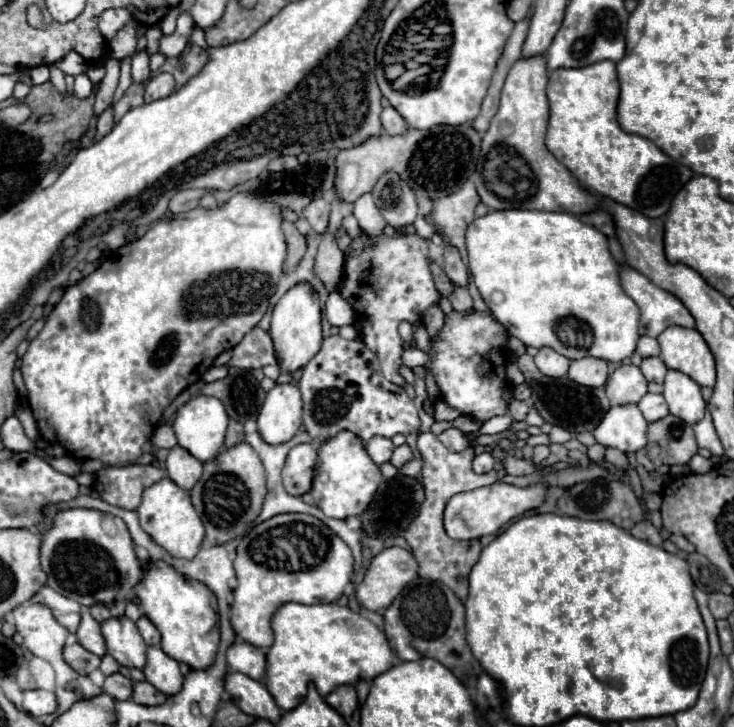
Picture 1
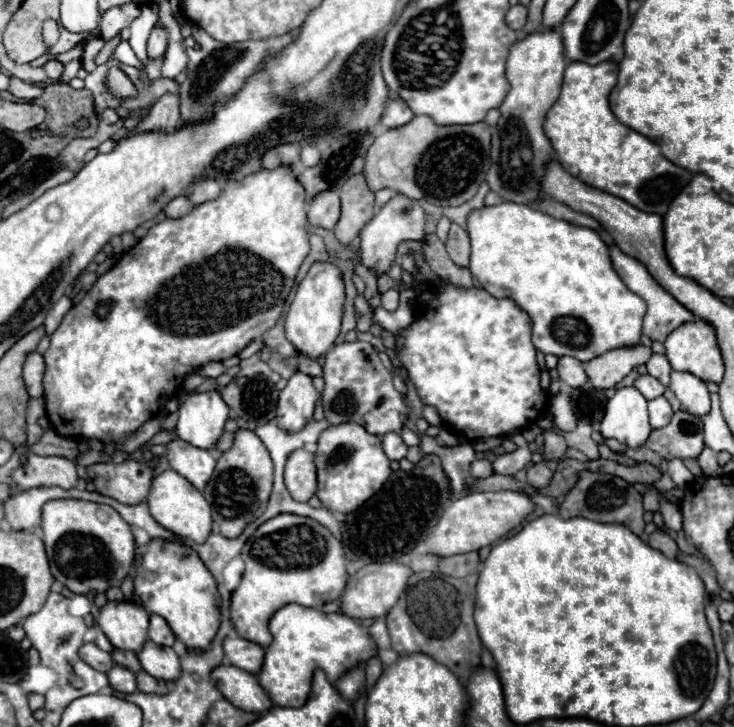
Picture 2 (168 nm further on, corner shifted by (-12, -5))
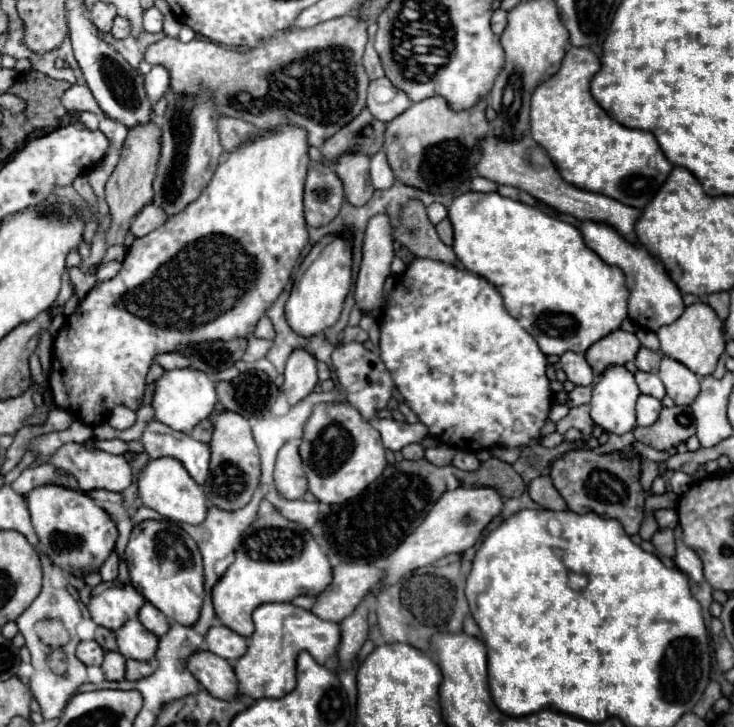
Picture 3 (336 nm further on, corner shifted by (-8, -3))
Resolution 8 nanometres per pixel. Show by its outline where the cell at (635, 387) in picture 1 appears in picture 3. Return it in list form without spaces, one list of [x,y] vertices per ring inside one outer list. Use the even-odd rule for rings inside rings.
[[[638,371],[636,373],[636,383],[640,387],[640,391],[644,395],[652,395],[656,399],[662,399],[666,395],[666,389],[660,381],[660,377],[656,373],[646,373],[646,371]]]

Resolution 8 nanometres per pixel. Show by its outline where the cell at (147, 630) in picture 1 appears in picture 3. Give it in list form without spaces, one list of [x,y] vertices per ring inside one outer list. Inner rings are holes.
[[[146,601],[140,611],[138,611],[138,619],[140,623],[154,635],[160,637],[160,633],[166,633],[168,631],[168,625],[170,621],[166,619],[166,615],[162,611],[158,611],[150,601]]]

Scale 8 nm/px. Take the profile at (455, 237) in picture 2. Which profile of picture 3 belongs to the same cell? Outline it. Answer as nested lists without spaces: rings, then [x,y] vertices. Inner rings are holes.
[[[442,219],[438,225],[436,225],[436,231],[438,231],[438,237],[446,243],[446,245],[452,245],[452,225],[448,219]]]

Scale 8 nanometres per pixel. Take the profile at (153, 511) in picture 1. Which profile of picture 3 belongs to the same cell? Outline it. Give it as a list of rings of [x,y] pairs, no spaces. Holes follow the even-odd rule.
[[[174,457],[150,459],[144,465],[144,469],[140,471],[136,483],[138,483],[140,501],[146,507],[158,511],[162,517],[172,519],[172,521],[184,521],[190,525],[200,525],[200,521],[204,521],[206,511],[208,511],[206,495],[200,489],[200,485],[196,485],[196,481],[192,481],[192,477],[184,469],[184,465],[180,465],[180,461],[176,461]]]

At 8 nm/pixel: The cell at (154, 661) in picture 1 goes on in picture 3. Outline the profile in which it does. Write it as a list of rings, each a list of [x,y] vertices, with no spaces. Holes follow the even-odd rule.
[[[128,619],[120,629],[116,629],[116,643],[118,651],[126,659],[138,659],[138,661],[150,661],[156,655],[156,641],[158,637],[144,629],[138,619]]]

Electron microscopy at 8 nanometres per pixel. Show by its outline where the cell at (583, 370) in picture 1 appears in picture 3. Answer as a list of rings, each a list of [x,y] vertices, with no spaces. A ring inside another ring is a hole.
[[[616,329],[610,335],[596,341],[586,351],[586,361],[592,365],[596,373],[602,373],[612,363],[624,365],[628,361],[634,361],[638,349],[640,349],[640,341],[636,339],[634,333]]]

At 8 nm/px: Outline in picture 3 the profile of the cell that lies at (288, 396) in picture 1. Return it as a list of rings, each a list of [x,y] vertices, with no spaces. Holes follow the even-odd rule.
[[[294,349],[284,371],[284,393],[290,403],[314,391],[318,383],[318,359],[306,349]]]

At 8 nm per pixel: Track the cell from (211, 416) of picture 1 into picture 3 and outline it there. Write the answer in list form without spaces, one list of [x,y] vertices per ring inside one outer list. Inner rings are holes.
[[[182,367],[182,369],[170,369],[162,373],[162,377],[156,381],[156,389],[150,405],[154,407],[156,421],[172,427],[174,431],[190,433],[194,425],[198,425],[202,419],[208,419],[214,413],[216,401],[218,397],[216,397],[212,377],[198,369]]]

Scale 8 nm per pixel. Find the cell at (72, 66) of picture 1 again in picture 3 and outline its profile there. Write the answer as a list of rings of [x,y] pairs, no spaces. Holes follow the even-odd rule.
[[[116,17],[114,27],[112,27],[112,35],[118,37],[118,39],[130,35],[130,21],[126,17]]]

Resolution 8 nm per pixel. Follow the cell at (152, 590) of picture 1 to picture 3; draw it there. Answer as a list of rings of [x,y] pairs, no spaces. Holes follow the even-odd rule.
[[[148,519],[138,523],[132,529],[124,559],[128,563],[132,587],[156,605],[156,609],[170,621],[180,621],[182,625],[192,625],[192,621],[196,621],[200,601],[204,599],[202,557],[196,541],[176,521]]]

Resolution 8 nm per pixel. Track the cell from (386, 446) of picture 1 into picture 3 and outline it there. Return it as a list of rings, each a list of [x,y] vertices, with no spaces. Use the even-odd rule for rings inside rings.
[[[378,419],[376,429],[382,435],[384,447],[392,451],[400,451],[402,447],[410,443],[420,443],[428,435],[428,429],[420,423],[412,425],[412,423],[402,423],[396,419]]]

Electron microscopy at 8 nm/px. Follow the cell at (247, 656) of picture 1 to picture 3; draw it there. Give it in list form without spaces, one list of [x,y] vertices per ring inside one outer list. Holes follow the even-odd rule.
[[[220,623],[212,625],[204,639],[208,643],[208,651],[224,657],[226,661],[236,661],[236,657],[240,657],[240,653],[244,653],[244,649],[248,649],[248,643],[242,635],[234,633],[232,629],[228,629]]]

